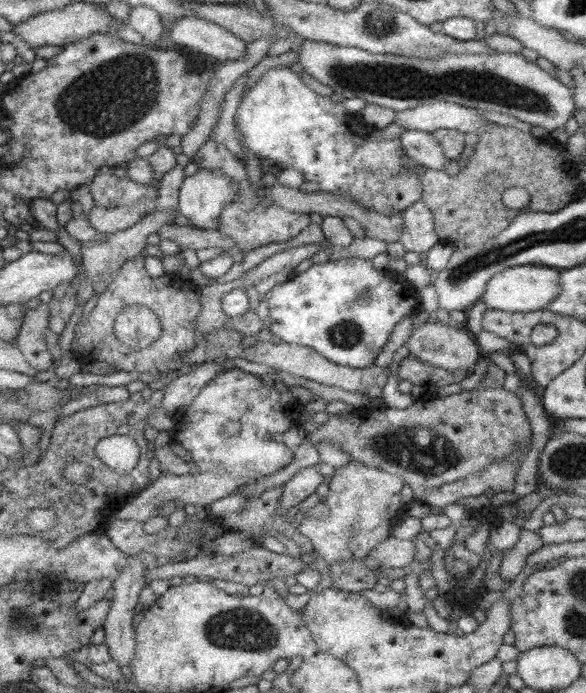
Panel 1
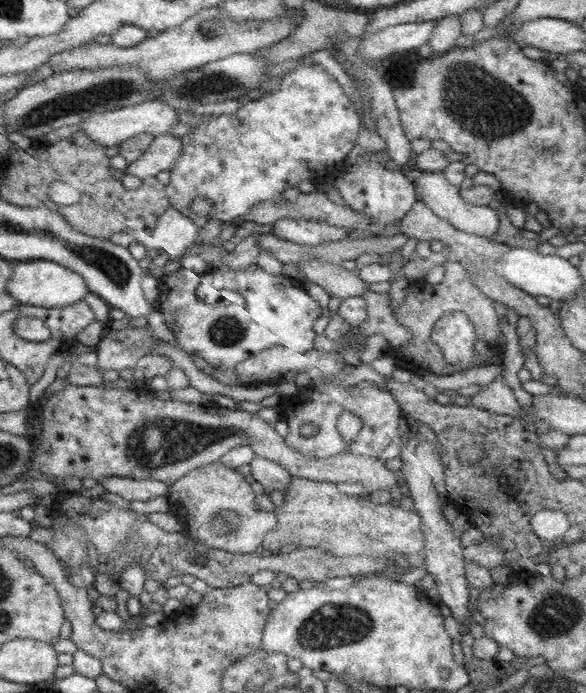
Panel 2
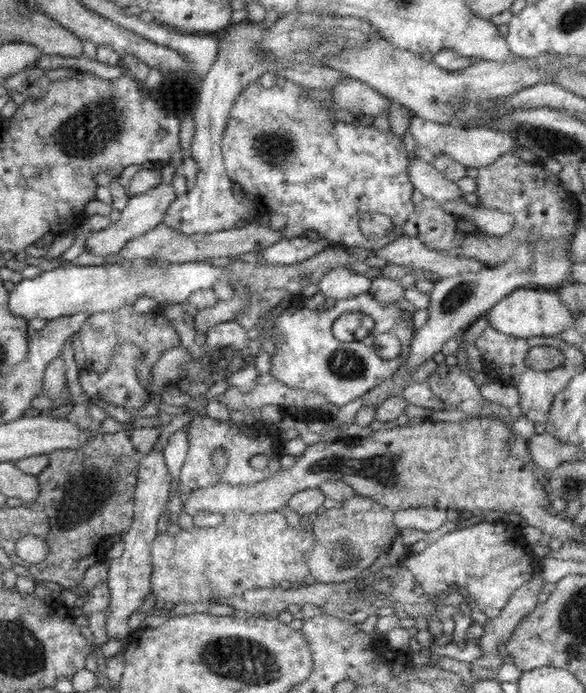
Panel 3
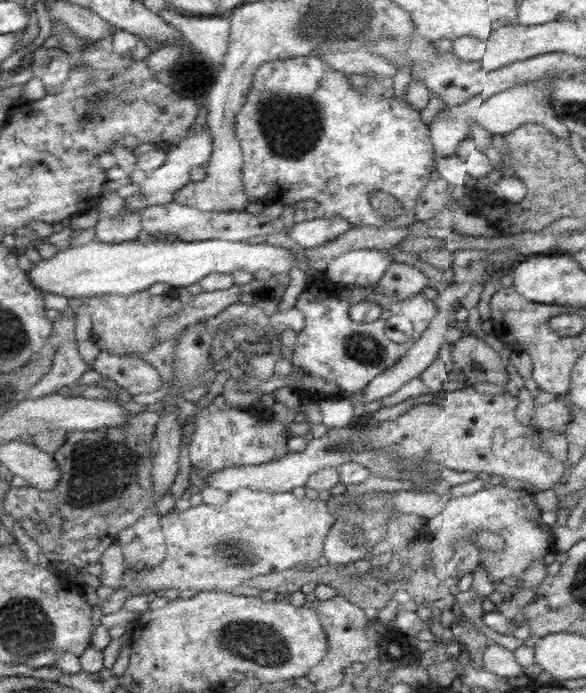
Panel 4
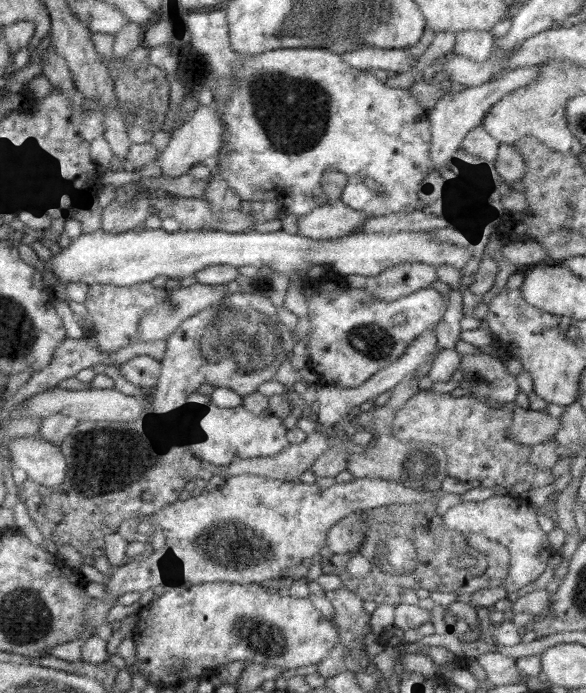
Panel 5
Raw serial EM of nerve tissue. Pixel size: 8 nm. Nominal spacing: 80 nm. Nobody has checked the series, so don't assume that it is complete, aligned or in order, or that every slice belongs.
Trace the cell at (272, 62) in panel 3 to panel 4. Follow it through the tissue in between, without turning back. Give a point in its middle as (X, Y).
(342, 17)

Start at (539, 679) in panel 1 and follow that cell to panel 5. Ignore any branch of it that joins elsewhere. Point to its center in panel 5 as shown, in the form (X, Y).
(569, 666)

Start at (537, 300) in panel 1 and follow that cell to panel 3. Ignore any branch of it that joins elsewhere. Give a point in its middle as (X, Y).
(524, 314)

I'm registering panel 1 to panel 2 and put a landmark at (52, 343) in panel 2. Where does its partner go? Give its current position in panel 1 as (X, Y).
(527, 348)

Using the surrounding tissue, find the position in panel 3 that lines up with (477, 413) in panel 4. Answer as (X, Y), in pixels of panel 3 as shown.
(465, 447)

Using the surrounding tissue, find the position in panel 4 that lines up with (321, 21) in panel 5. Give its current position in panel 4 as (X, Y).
(321, 30)

